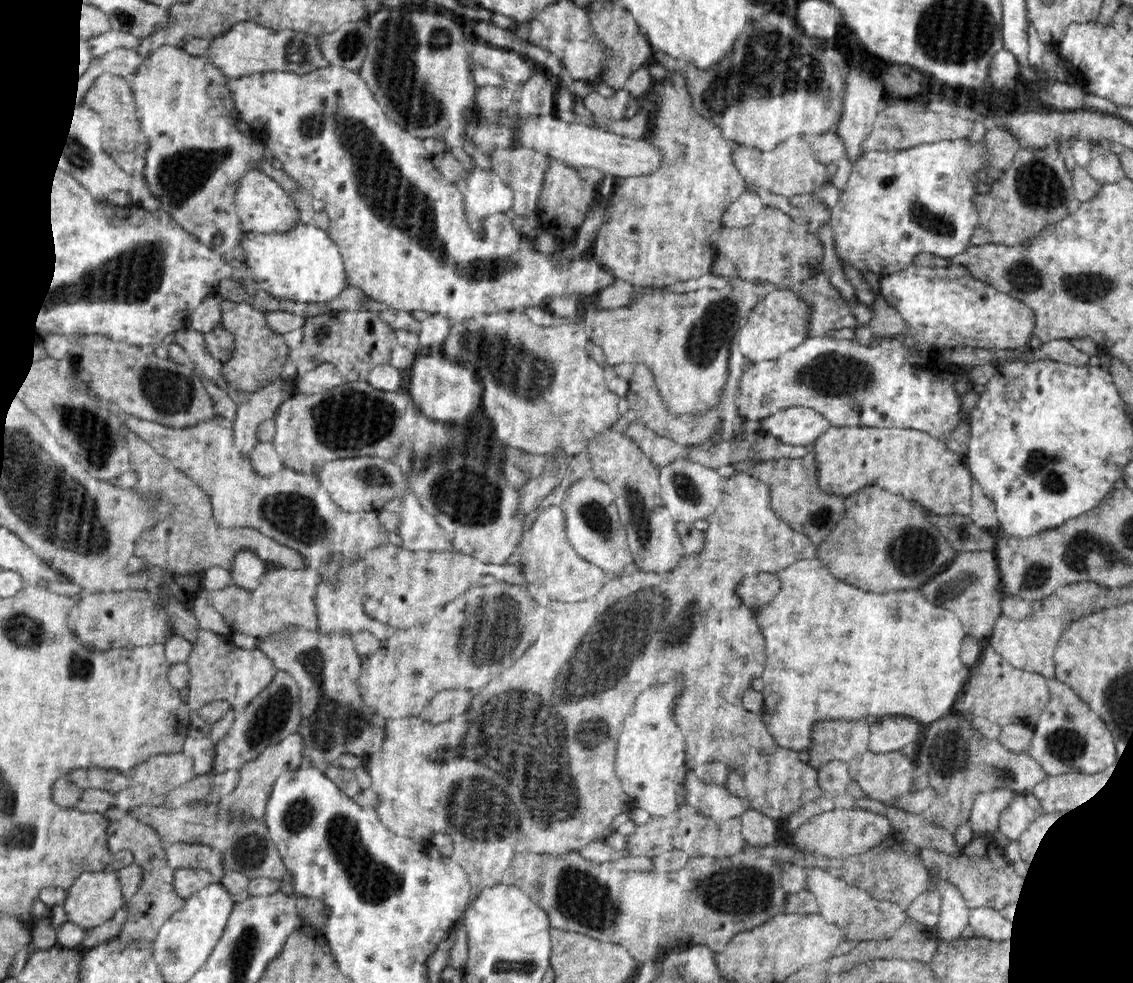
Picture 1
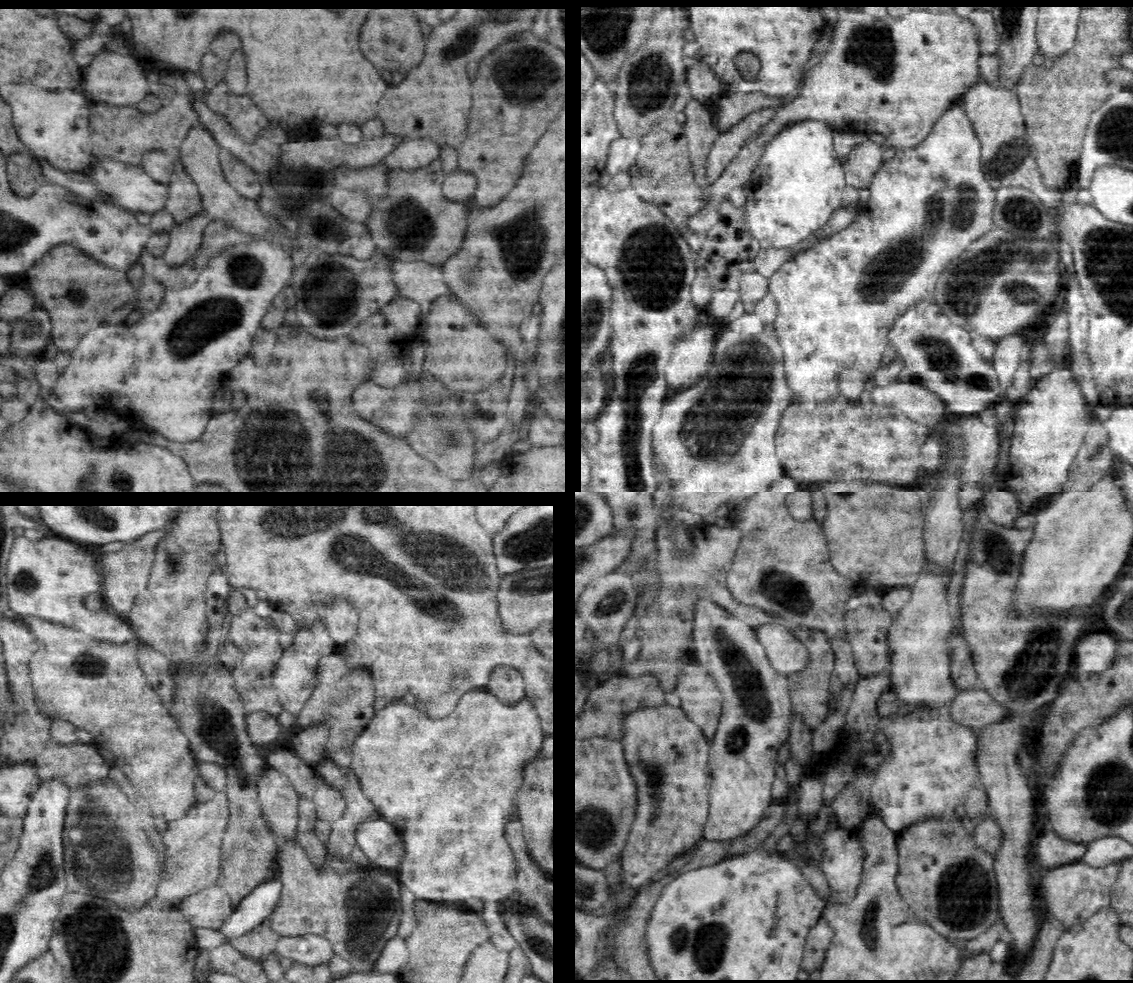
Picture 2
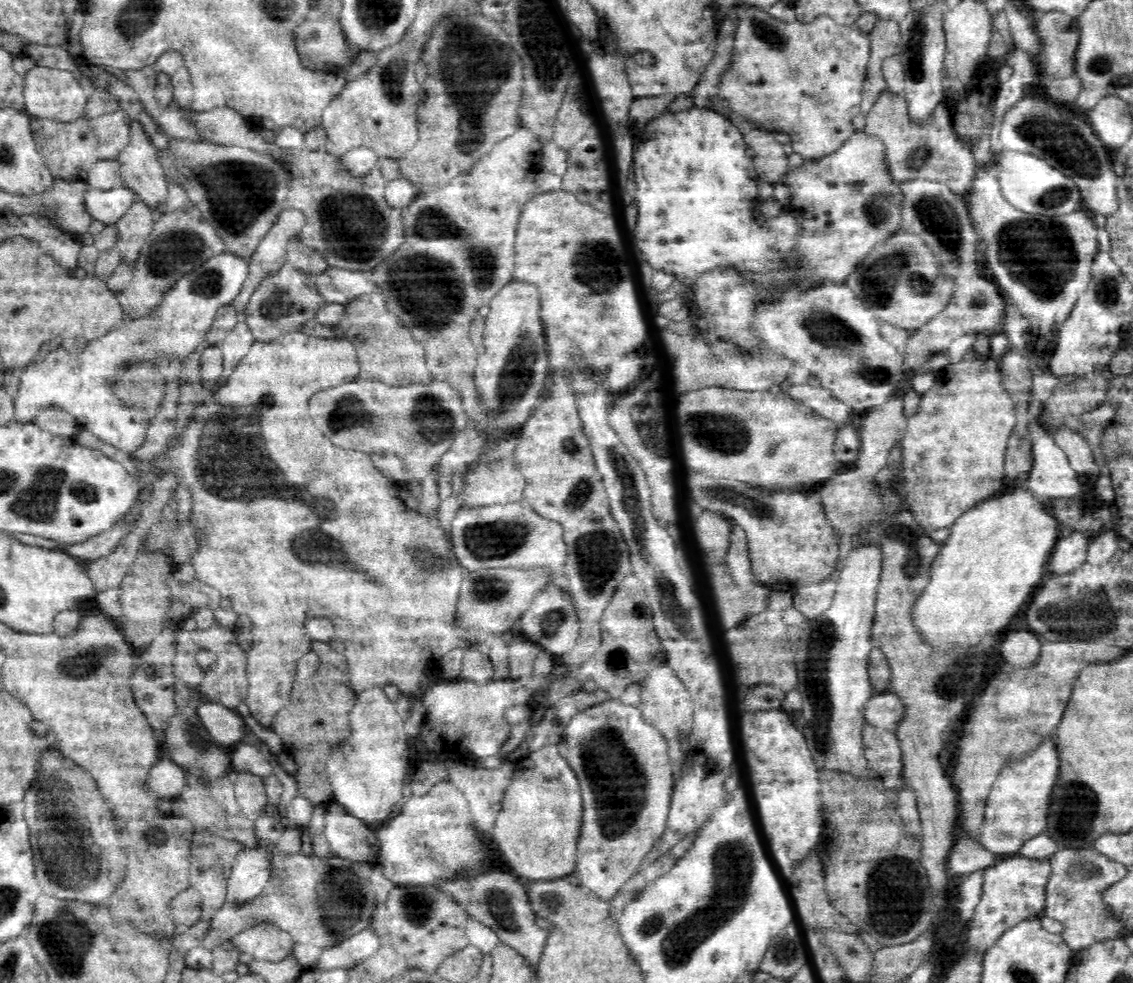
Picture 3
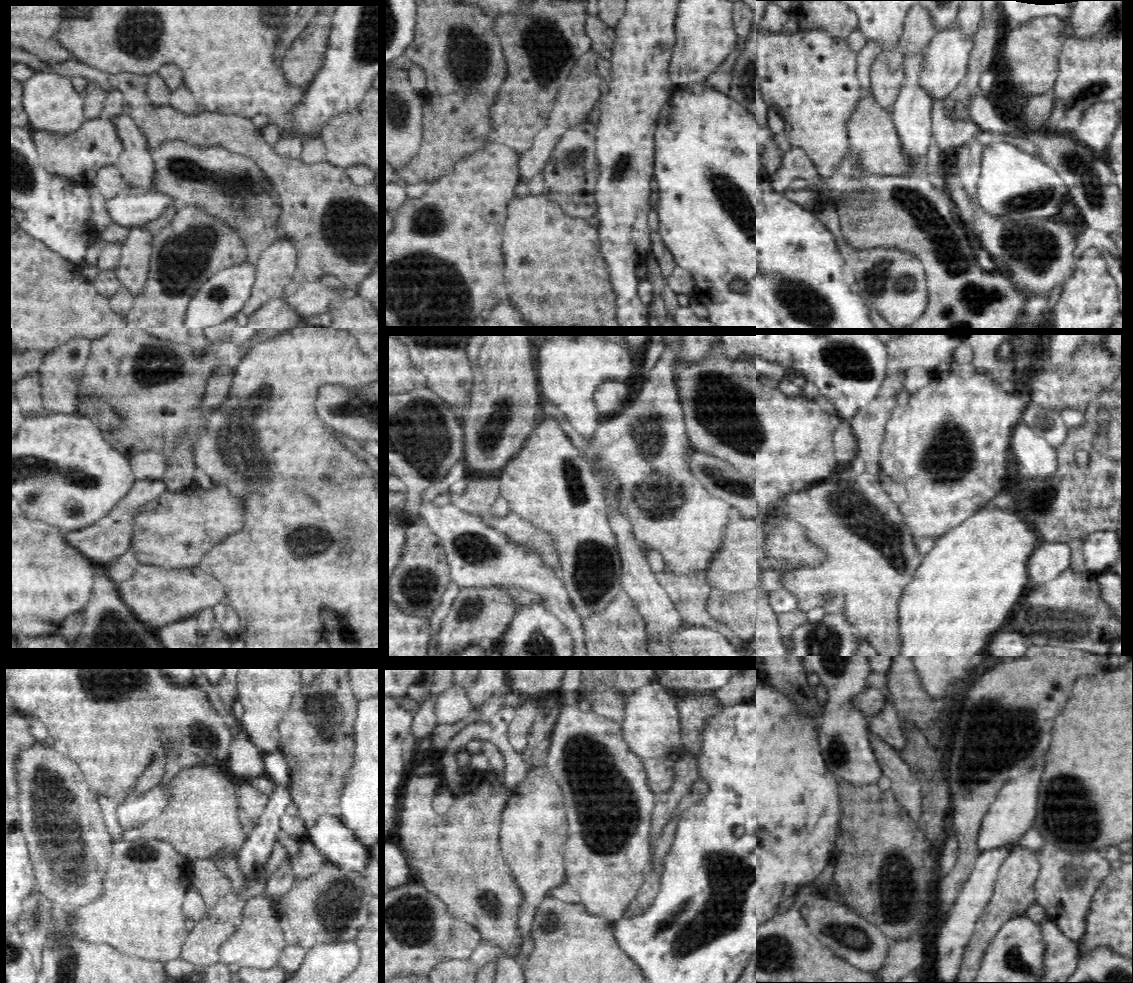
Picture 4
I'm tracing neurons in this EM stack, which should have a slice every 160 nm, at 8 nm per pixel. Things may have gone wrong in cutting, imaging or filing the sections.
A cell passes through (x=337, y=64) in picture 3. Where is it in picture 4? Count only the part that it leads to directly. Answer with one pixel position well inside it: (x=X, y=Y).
(x=304, y=60)

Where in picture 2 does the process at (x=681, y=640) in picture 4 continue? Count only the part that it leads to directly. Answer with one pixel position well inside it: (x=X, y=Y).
(x=788, y=655)

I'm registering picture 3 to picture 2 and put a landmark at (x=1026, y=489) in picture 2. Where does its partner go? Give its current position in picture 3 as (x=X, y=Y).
(x=950, y=483)

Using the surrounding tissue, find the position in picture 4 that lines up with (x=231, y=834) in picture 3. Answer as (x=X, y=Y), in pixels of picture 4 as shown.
(x=233, y=848)

